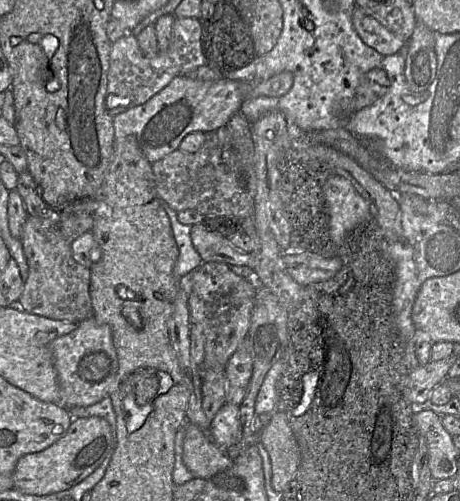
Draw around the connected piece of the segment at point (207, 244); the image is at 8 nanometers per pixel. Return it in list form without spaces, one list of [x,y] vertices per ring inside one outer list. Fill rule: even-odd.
[[[203,223],[191,227],[191,240],[204,263],[220,262],[247,266],[254,269],[259,264],[255,253],[245,253],[235,248],[230,240],[218,232],[210,231]]]

